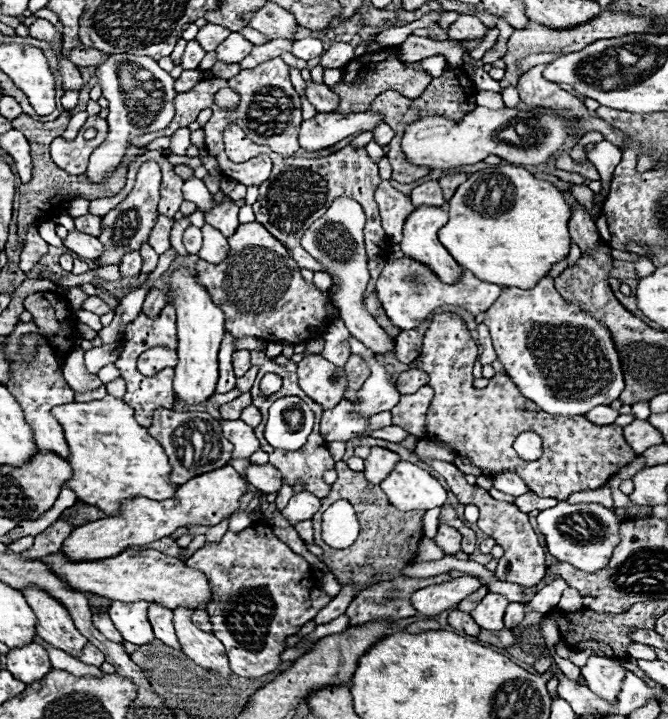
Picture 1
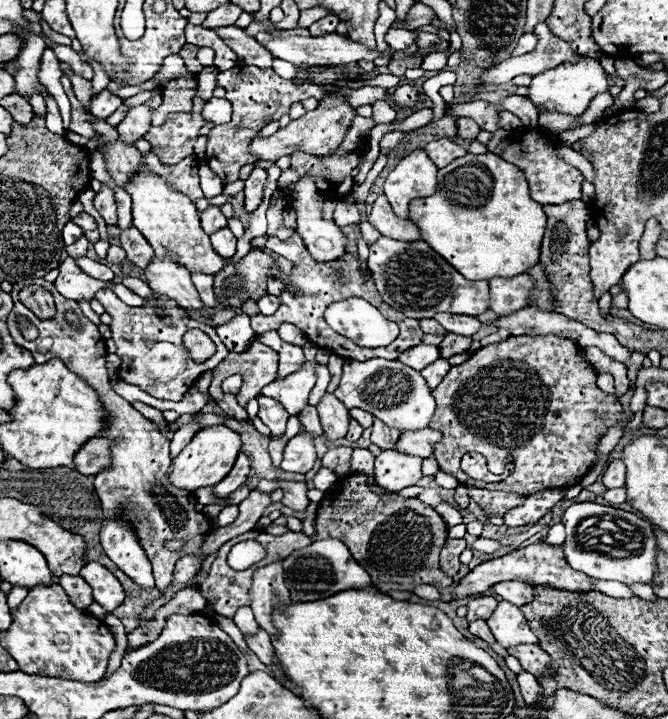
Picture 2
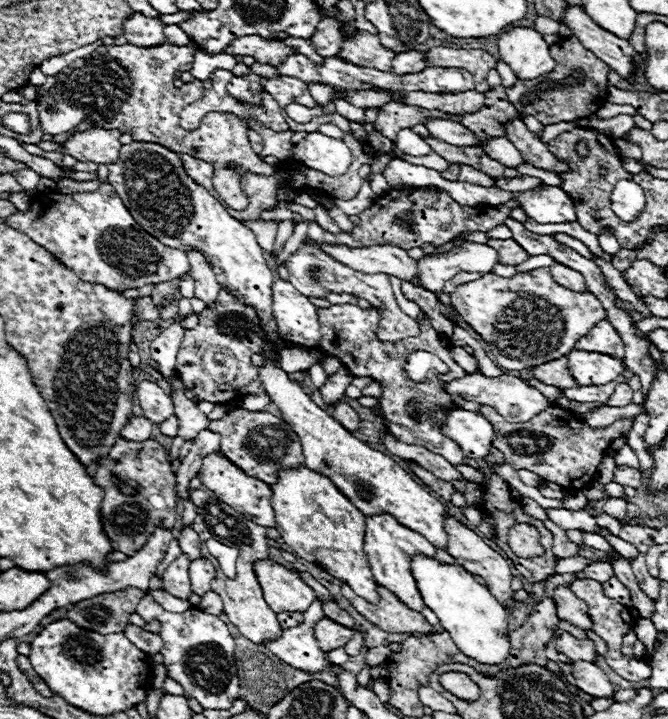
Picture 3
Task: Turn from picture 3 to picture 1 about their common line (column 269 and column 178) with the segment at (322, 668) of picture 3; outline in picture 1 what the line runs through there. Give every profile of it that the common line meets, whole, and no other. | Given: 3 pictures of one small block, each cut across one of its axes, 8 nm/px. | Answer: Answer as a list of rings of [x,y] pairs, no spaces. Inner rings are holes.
[[[150,602],[150,606],[148,606],[148,620],[150,620],[152,628],[154,628],[156,638],[160,638],[164,644],[180,650],[180,644],[178,644],[176,634],[174,634],[174,626],[172,626],[170,608],[164,608],[162,604]]]

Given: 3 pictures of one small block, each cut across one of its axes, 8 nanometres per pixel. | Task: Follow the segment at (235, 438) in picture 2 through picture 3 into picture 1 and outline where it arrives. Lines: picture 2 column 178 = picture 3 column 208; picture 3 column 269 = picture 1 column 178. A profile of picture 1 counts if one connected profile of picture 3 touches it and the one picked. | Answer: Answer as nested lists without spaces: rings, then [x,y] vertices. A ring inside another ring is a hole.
[[[230,466],[216,468],[212,472],[194,476],[186,484],[176,488],[174,498],[168,500],[150,500],[144,496],[126,498],[120,502],[120,512],[116,516],[106,516],[84,526],[78,526],[62,544],[62,552],[70,560],[102,560],[120,554],[130,546],[144,546],[160,538],[170,536],[180,526],[202,524],[214,526],[226,516],[232,516],[240,506],[240,496],[246,494],[246,480]]]

